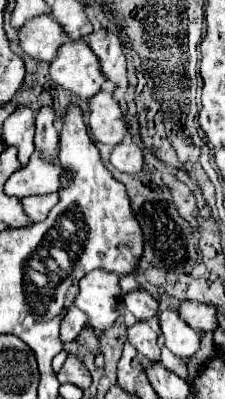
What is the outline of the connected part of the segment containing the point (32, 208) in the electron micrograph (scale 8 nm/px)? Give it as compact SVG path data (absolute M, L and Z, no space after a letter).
M47 193L47 195L31 195L23 197L21 205L23 211L31 217L31 221L41 221L47 217L49 209L57 203L57 193Z

